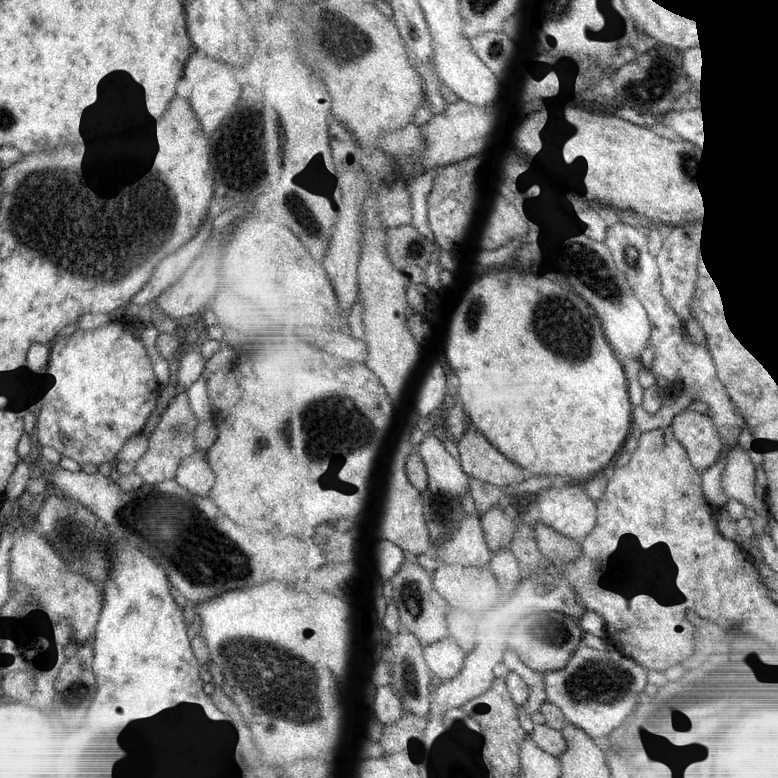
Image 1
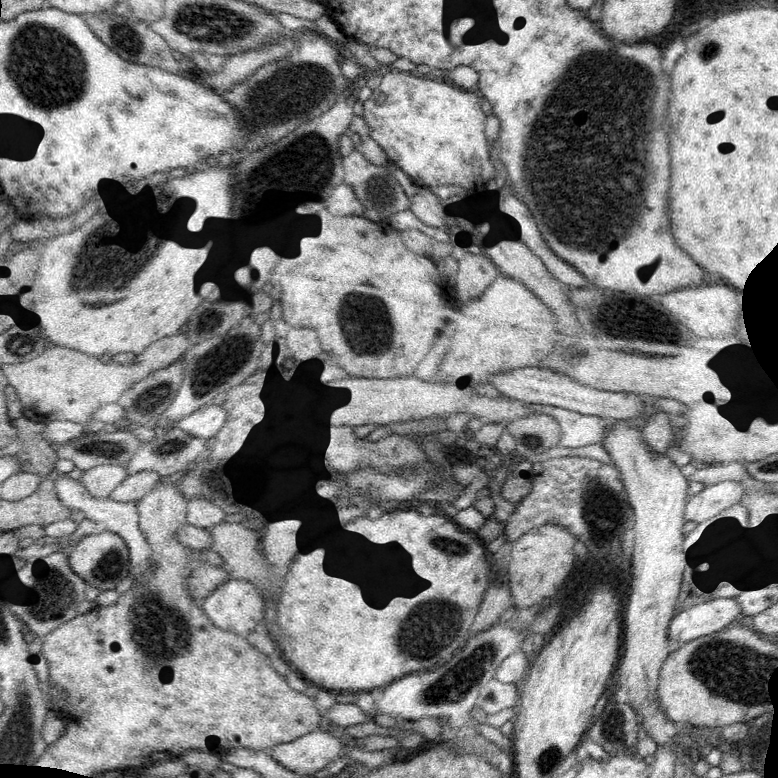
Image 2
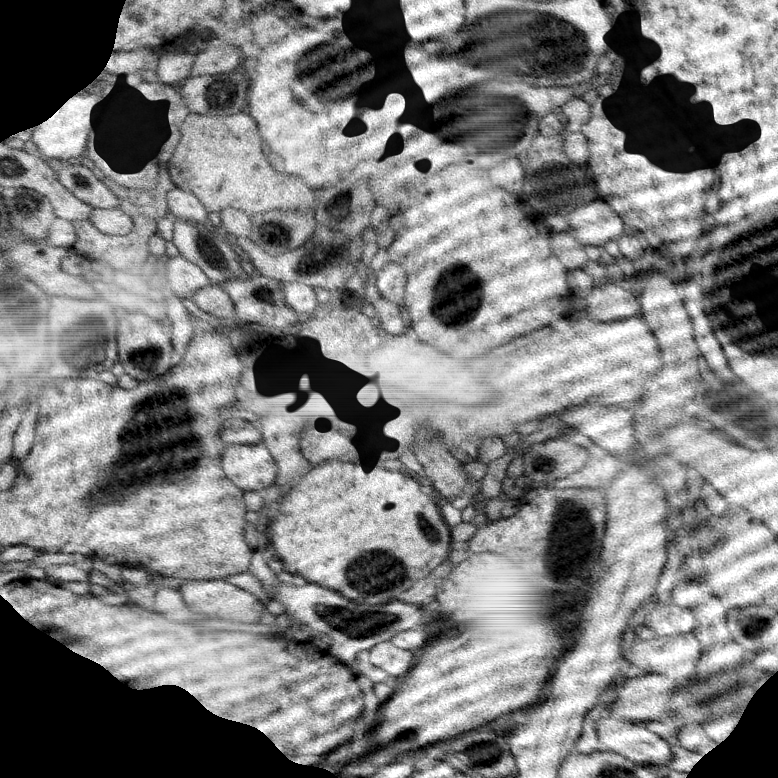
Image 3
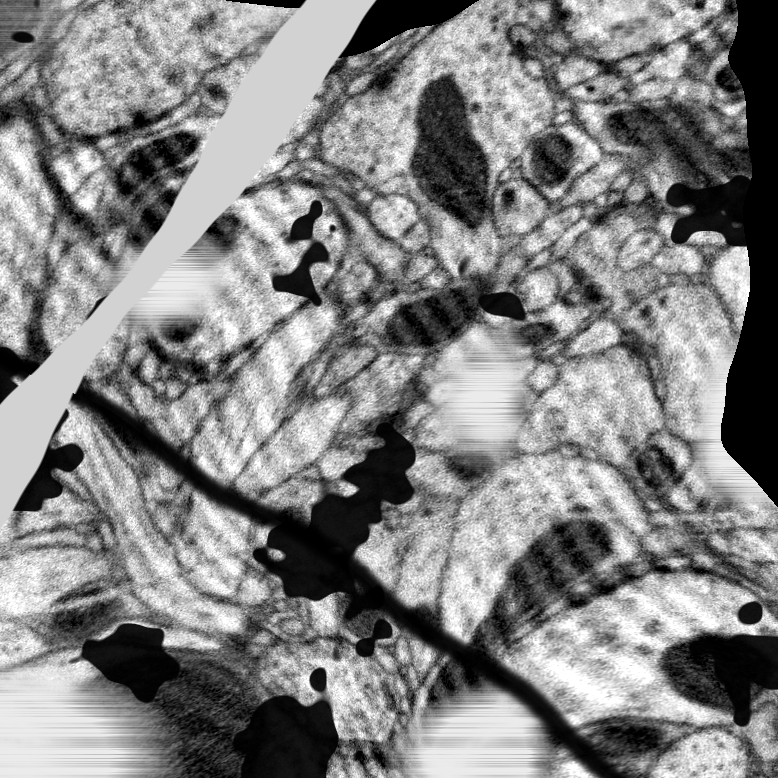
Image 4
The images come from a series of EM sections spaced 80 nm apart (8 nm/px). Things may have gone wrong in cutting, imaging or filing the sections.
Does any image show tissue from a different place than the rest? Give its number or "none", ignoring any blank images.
none

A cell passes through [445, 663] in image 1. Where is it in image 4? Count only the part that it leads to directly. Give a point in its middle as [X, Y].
[539, 287]

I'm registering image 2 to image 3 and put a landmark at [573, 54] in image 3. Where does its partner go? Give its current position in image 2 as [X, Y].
[325, 85]

